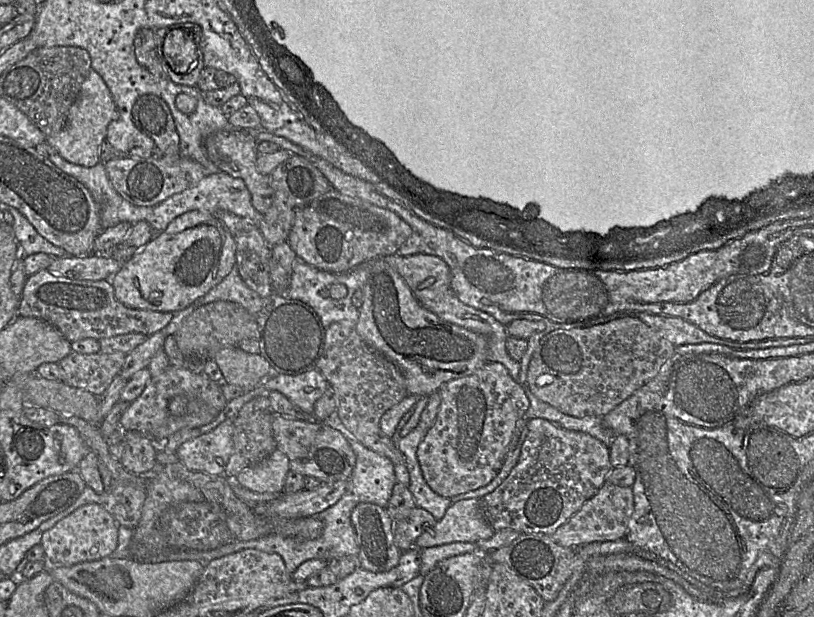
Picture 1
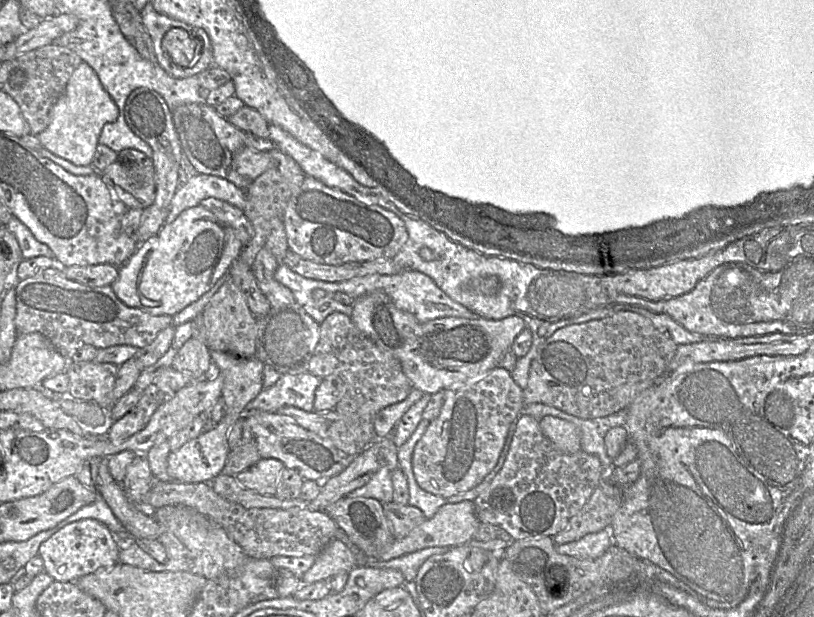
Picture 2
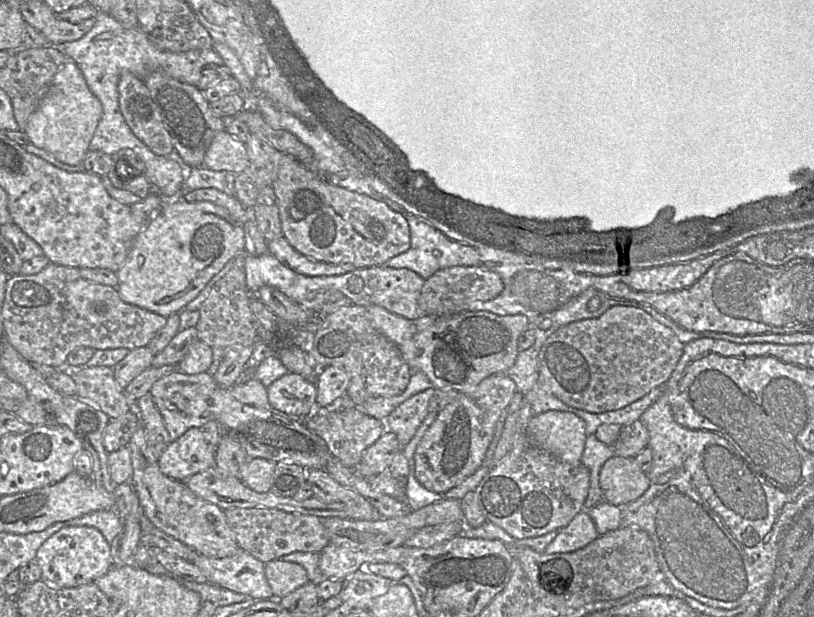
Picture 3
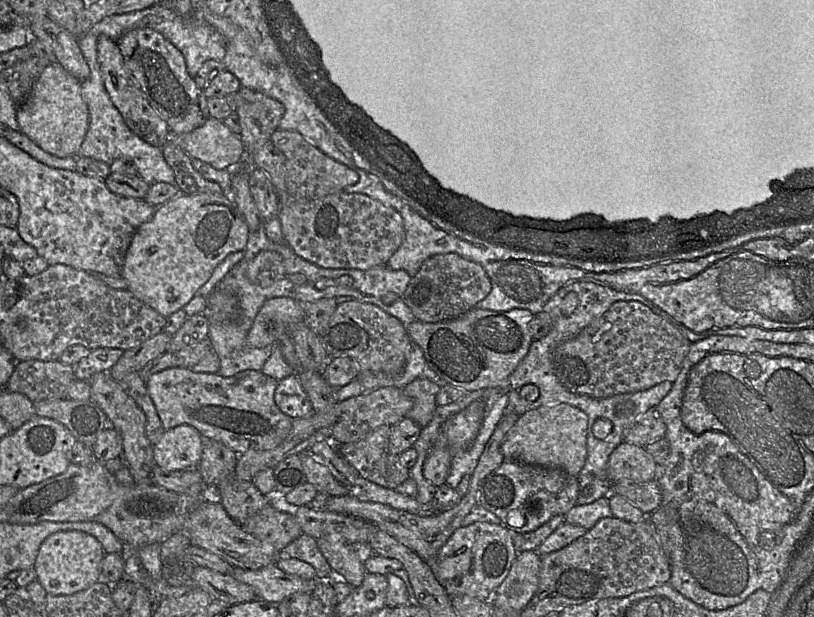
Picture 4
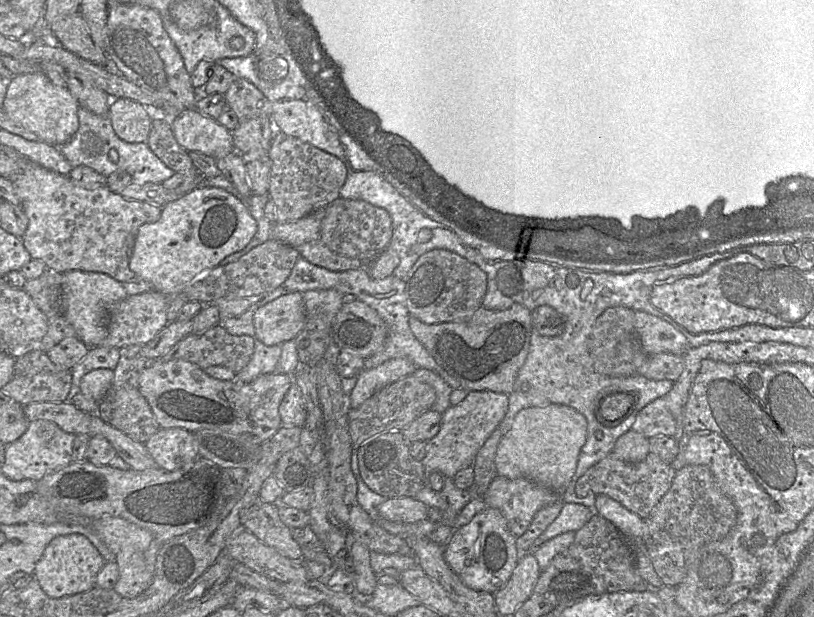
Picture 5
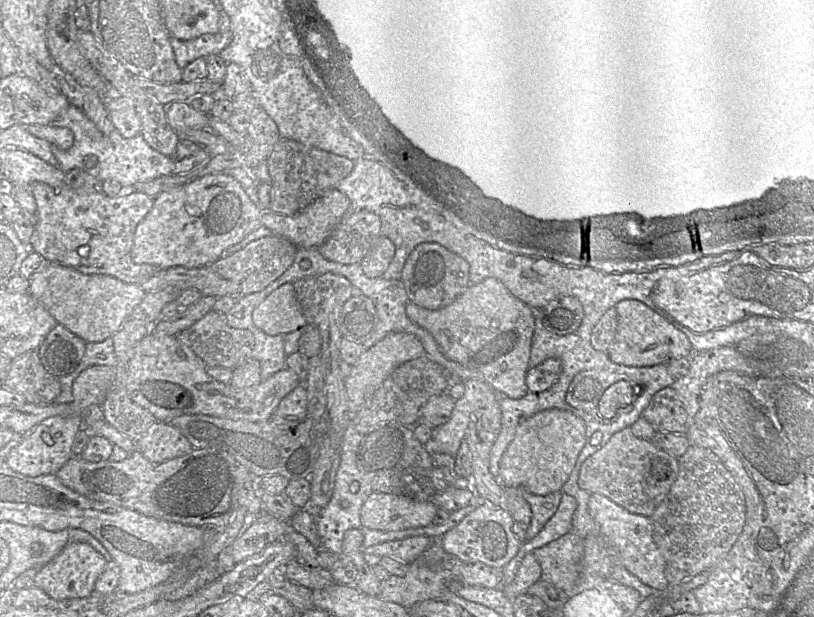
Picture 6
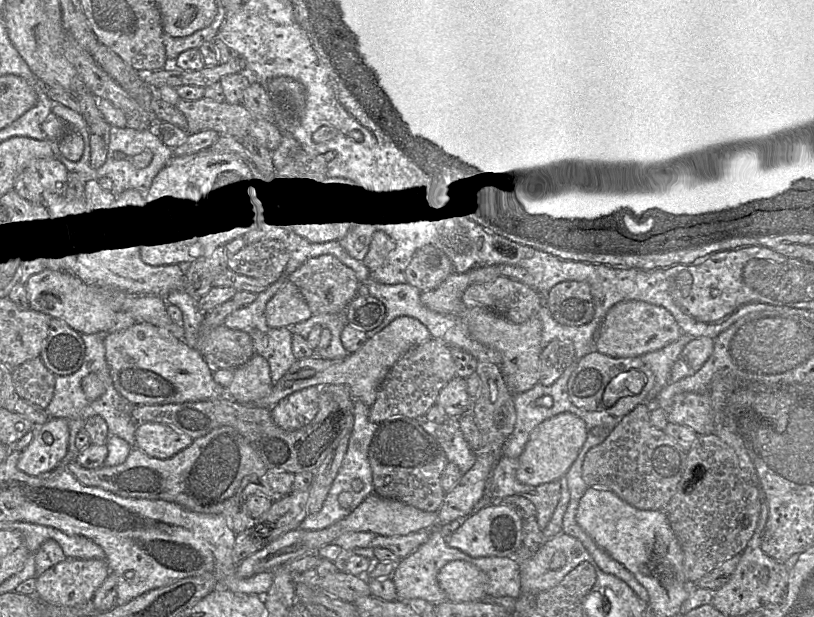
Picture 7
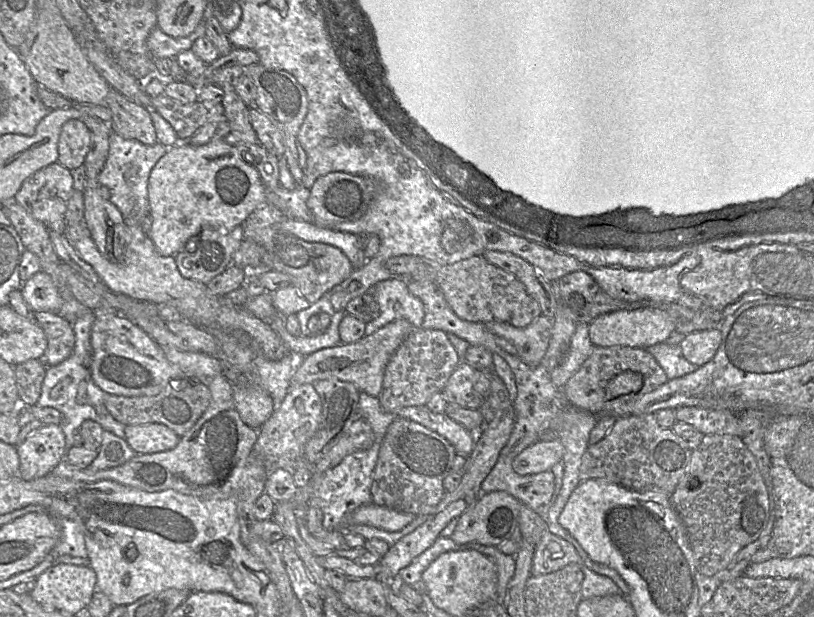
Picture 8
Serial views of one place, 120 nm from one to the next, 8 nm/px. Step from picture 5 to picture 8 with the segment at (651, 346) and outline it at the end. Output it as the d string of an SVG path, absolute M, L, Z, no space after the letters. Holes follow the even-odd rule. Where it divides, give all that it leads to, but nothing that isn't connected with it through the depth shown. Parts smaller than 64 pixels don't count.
M652 307L625 309L603 314L589 324L589 336L594 346L628 346L648 348L665 342L675 332L672 319L663 311Z

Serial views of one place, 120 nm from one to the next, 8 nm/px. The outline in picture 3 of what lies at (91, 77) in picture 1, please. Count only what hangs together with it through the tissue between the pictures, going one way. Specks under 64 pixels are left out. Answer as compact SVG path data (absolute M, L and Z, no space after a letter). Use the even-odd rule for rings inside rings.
M68 60L55 74L24 132L36 147L49 152L64 164L77 166L89 150L102 114L102 104L90 91L79 67L74 61Z

